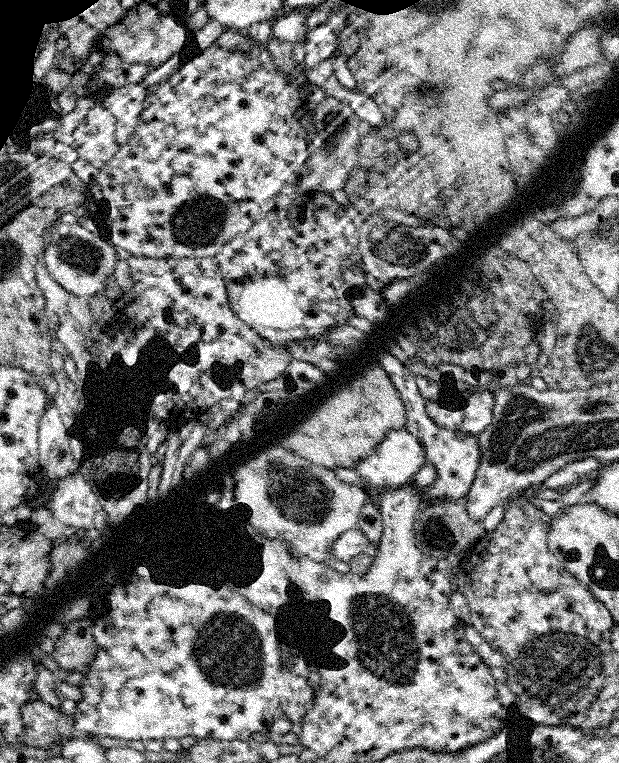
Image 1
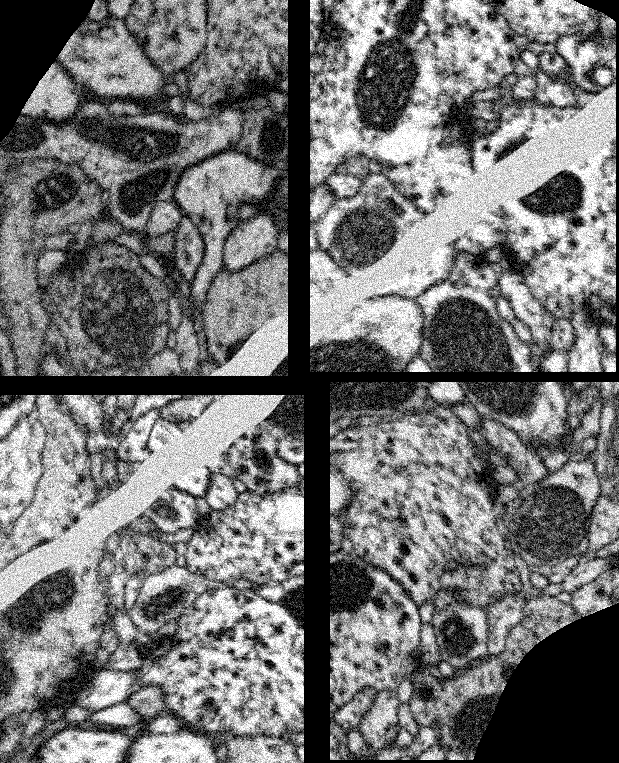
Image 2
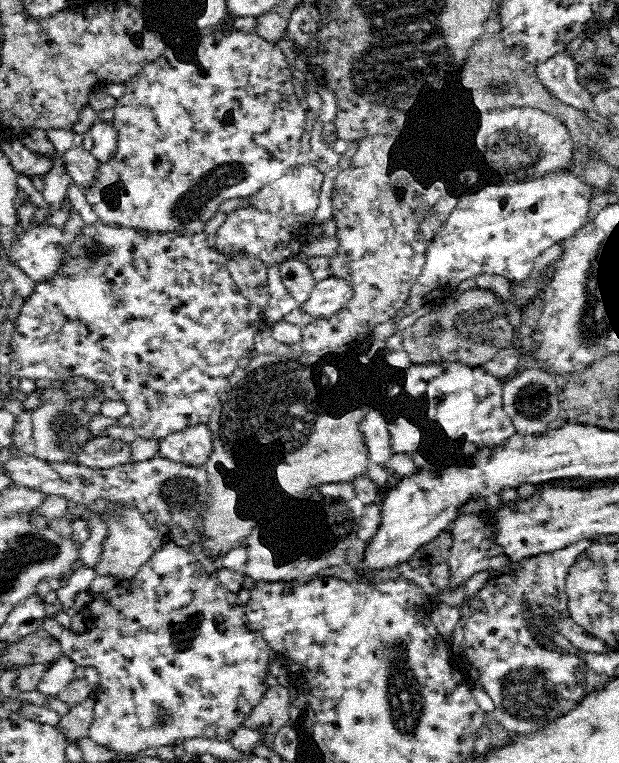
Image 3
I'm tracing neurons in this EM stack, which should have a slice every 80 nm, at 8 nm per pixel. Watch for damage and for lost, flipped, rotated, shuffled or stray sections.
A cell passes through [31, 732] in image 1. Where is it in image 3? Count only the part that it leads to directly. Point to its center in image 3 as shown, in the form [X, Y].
[76, 725]

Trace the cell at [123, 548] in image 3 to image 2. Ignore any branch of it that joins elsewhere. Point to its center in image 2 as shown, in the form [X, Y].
[532, 313]

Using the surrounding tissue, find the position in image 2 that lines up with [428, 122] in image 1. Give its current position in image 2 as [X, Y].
[71, 573]

